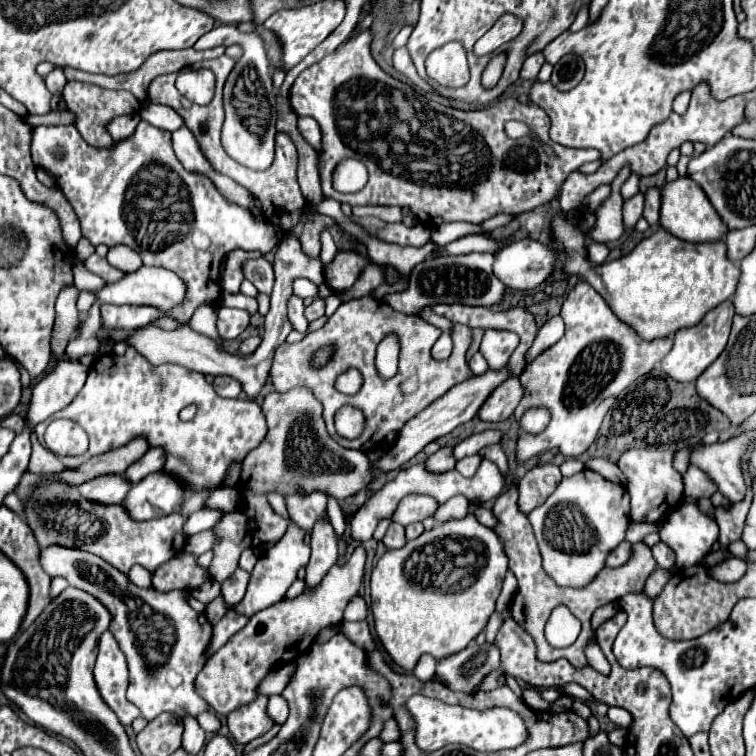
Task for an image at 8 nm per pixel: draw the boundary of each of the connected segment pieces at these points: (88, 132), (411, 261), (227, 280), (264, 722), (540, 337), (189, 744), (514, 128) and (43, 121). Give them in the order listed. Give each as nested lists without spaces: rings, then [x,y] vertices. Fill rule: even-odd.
[[[68,81],[64,91],[62,91],[62,99],[66,103],[66,109],[70,113],[74,113],[74,125],[80,131],[80,135],[96,149],[106,147],[112,149],[114,139],[110,137],[106,125],[118,117],[118,115],[130,115],[136,113],[140,109],[140,101],[136,101],[136,97],[128,91],[110,91],[98,85],[90,85],[90,83],[78,83],[78,81]]]
[[[372,241],[368,251],[370,261],[390,265],[400,273],[400,281],[394,285],[382,284],[372,290],[369,295],[375,299],[381,299],[388,293],[398,293],[408,289],[408,279],[410,271],[418,261],[424,261],[430,253],[436,249],[437,245],[433,242],[426,244],[424,247],[400,246],[393,243],[384,243],[384,241]]]
[[[234,249],[230,251],[223,262],[226,267],[222,267],[222,288],[229,293],[238,293],[241,283],[244,281],[242,275],[242,261],[248,257],[260,257],[260,251],[242,251],[242,249]]]
[[[259,695],[252,701],[246,703],[238,709],[234,709],[226,719],[228,719],[228,729],[230,735],[236,743],[246,745],[252,739],[264,735],[268,731],[268,715],[266,709],[268,697]]]
[[[552,317],[548,319],[536,333],[536,339],[528,351],[528,361],[536,359],[542,351],[546,351],[548,347],[552,347],[556,341],[560,341],[560,337],[564,335],[564,321],[560,317]]]
[[[186,717],[184,719],[184,737],[182,737],[182,747],[188,755],[200,755],[204,743],[206,743],[206,731],[198,725],[196,719]]]
[[[510,121],[506,123],[506,133],[516,139],[516,137],[522,137],[522,135],[530,135],[530,129],[524,127],[524,123],[518,123],[518,121]]]
[[[50,111],[45,115],[26,114],[23,118],[32,127],[38,125],[70,125],[72,123],[72,115],[68,111]]]

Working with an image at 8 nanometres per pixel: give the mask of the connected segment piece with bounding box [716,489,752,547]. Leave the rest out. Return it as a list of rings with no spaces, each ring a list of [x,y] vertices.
[[[748,489],[748,499],[742,503],[734,503],[730,511],[716,507],[716,523],[720,527],[720,545],[726,547],[730,541],[738,541],[742,535],[742,527],[752,503],[752,489]]]

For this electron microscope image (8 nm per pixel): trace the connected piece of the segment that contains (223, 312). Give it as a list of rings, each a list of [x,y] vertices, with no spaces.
[[[220,307],[218,309],[218,319],[216,319],[216,329],[220,339],[236,339],[246,327],[250,325],[250,315],[242,309],[230,309],[230,307]]]

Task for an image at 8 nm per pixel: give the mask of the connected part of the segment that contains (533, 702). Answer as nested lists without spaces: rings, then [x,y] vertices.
[[[524,687],[524,699],[530,707],[534,707],[536,711],[546,711],[550,707],[548,701],[544,701],[538,693],[538,689],[532,689],[532,687]]]

